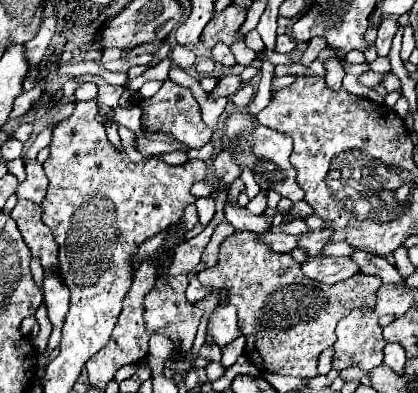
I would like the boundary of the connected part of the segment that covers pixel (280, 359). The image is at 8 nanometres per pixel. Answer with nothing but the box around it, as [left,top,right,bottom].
[198,231,382,377]

